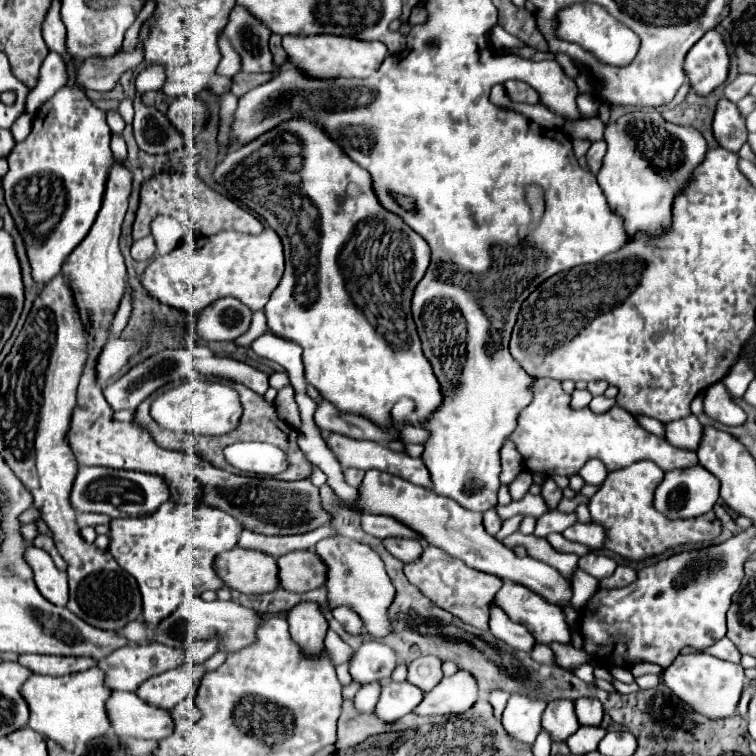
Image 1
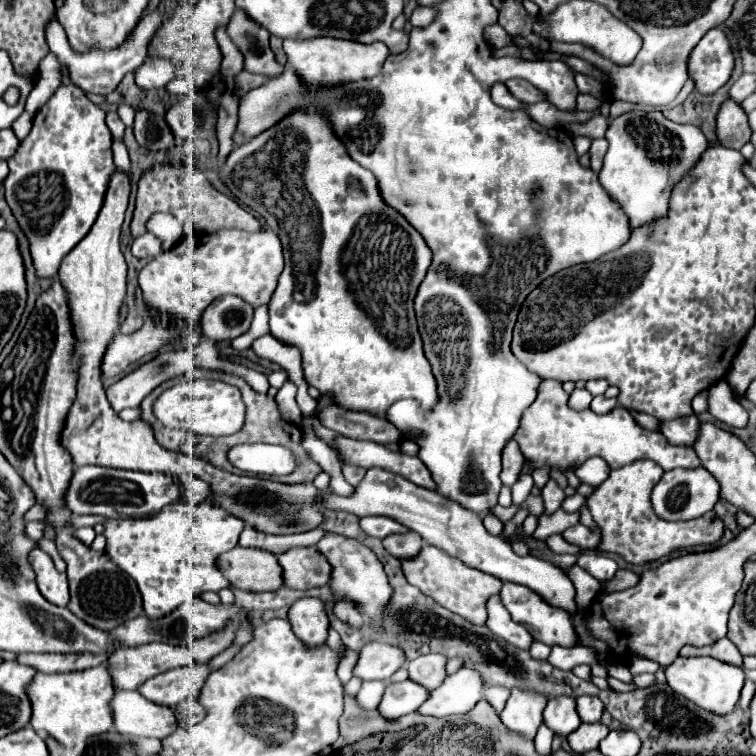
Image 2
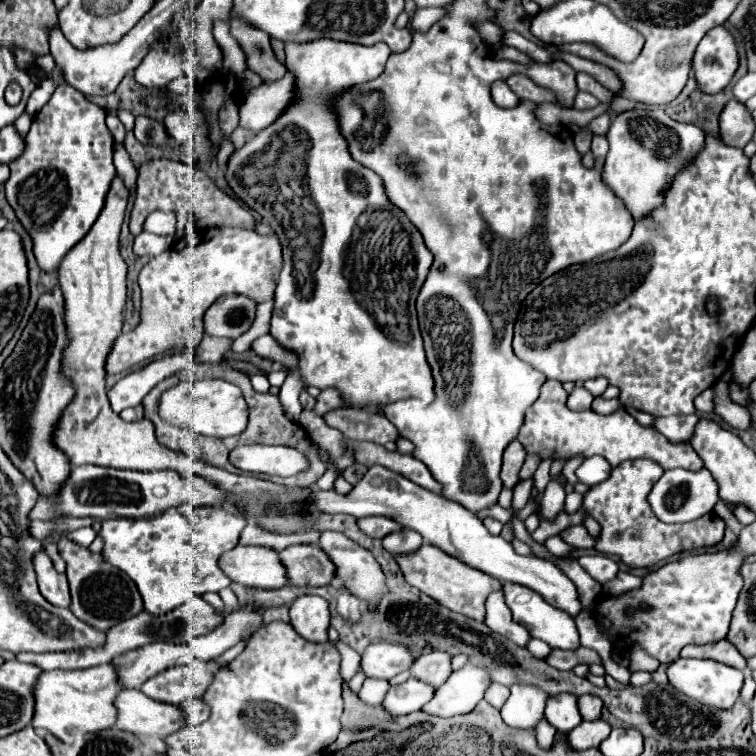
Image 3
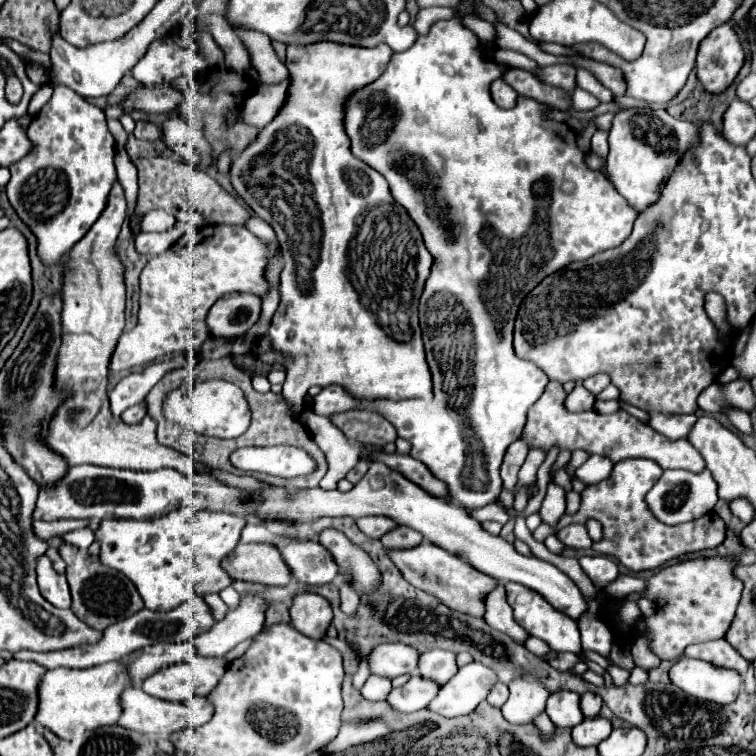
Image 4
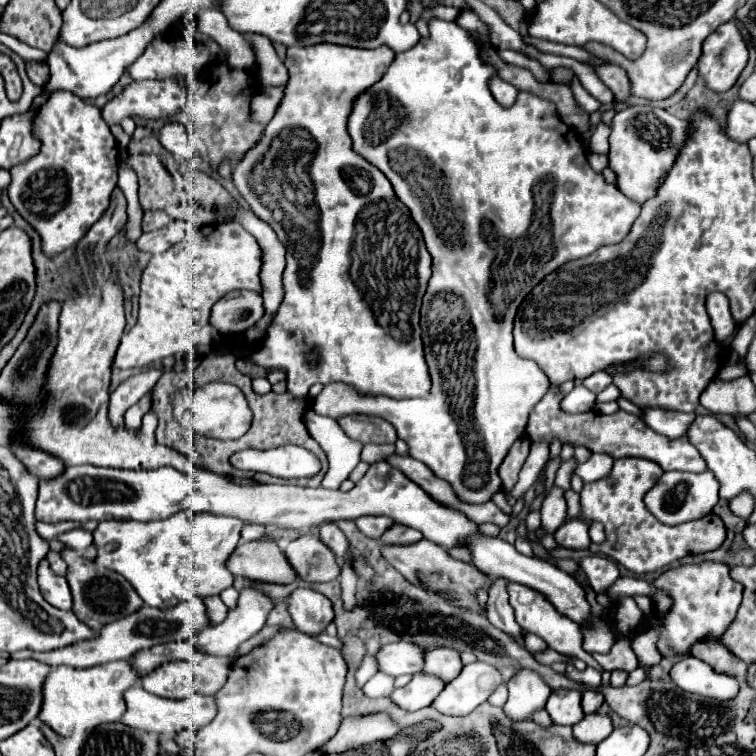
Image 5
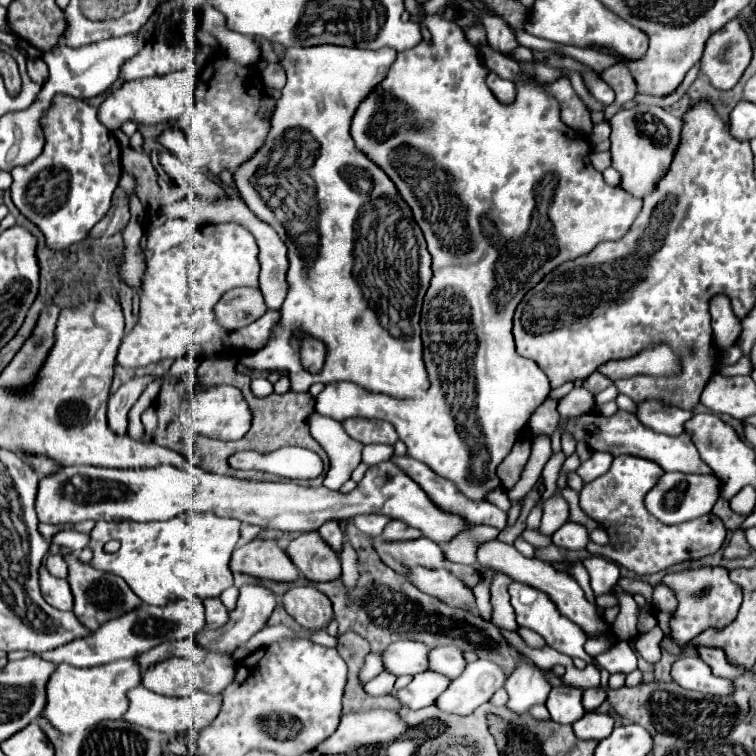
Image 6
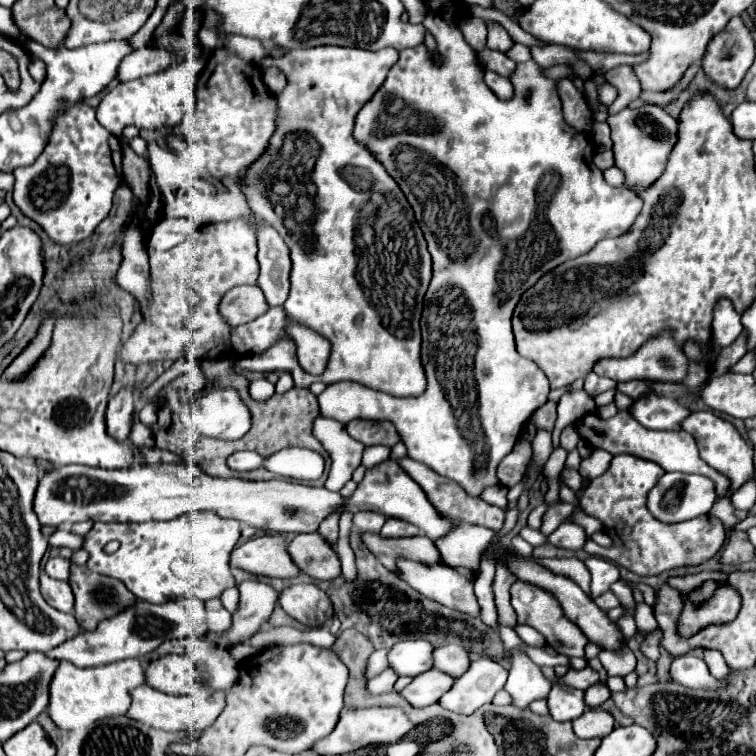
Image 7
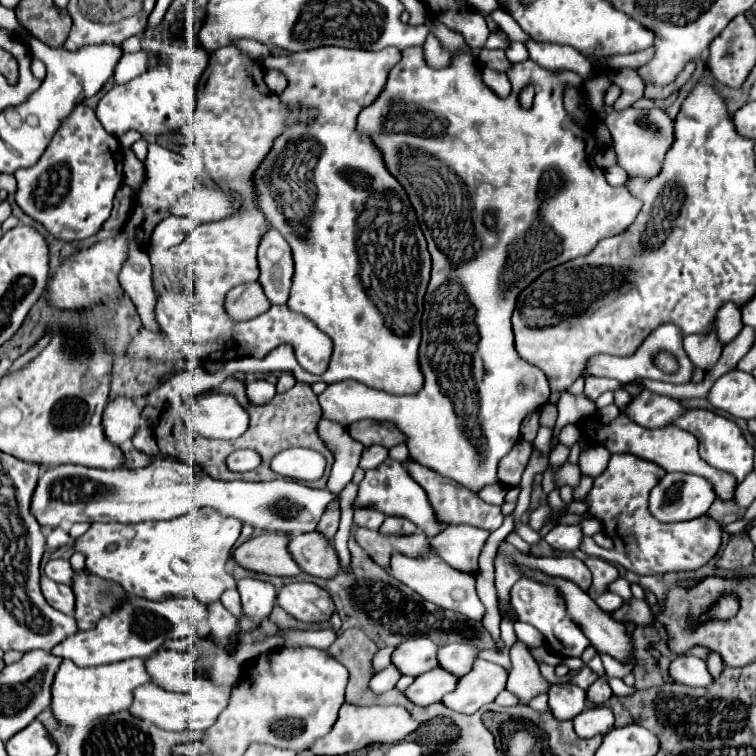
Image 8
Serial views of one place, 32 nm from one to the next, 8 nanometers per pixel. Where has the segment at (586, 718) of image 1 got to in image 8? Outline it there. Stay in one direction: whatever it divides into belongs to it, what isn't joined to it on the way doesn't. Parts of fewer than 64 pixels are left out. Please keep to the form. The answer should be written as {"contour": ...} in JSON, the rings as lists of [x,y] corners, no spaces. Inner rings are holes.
{"contour":[[[600,676],[590,688],[588,688],[588,700],[592,702],[592,704],[604,704],[610,696],[612,696],[612,690],[610,690],[610,686],[608,686],[608,676]]]}

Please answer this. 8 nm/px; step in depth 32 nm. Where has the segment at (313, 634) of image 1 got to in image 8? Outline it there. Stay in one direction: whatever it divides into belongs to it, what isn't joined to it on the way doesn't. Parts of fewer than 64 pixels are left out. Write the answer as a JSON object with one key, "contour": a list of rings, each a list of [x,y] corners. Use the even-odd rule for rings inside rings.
{"contour":[[[312,582],[284,584],[276,594],[276,602],[288,614],[308,624],[326,622],[334,612],[334,602],[328,592]]]}

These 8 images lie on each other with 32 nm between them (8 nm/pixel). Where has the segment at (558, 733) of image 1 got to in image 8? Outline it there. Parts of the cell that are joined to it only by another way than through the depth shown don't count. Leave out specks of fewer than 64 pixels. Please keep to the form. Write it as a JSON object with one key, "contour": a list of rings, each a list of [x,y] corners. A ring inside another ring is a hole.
{"contour":[[[552,684],[548,706],[558,720],[572,720],[586,708],[586,692],[574,684]]]}

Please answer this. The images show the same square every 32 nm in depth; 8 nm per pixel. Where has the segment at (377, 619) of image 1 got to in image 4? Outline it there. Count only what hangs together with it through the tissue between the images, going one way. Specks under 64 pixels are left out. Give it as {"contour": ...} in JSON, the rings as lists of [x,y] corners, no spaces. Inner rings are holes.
{"contour":[[[324,528],[320,532],[320,544],[324,544],[332,552],[336,564],[342,570],[352,574],[354,584],[358,584],[362,592],[372,592],[372,588],[380,584],[380,572],[376,564],[372,564],[370,556],[366,556],[364,550],[354,546],[340,530]]]}

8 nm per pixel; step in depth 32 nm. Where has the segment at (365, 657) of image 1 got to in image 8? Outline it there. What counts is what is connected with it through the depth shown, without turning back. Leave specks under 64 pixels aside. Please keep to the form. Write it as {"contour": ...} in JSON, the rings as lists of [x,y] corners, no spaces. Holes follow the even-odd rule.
{"contour":[[[416,638],[400,644],[392,654],[392,662],[400,668],[402,674],[420,676],[438,666],[438,644],[428,638]]]}

